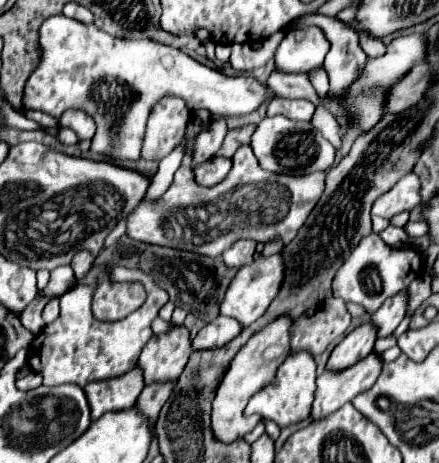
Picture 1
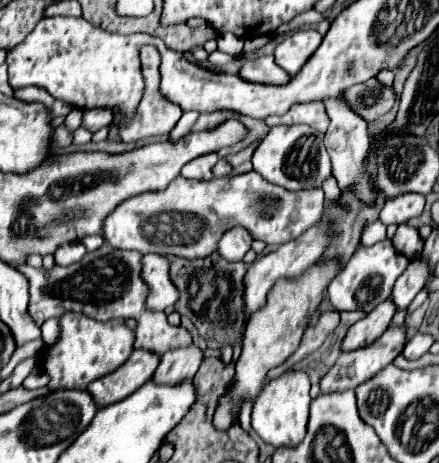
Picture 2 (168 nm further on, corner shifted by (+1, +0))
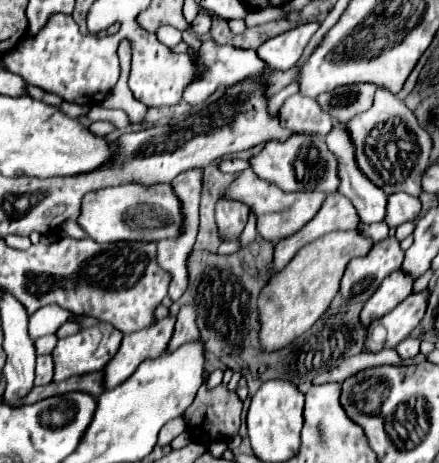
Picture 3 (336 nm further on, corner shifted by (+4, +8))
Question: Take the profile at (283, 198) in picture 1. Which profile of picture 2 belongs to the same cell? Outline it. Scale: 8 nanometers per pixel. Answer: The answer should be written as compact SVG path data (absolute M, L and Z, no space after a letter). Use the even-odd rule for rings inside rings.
M255 170L213 180L189 180L177 176L165 190L145 192L125 200L125 204L105 220L103 236L109 244L121 250L205 258L217 250L221 236L233 226L247 228L255 240L263 240L265 244L283 244L317 224L321 212L321 188L291 192L263 180Z

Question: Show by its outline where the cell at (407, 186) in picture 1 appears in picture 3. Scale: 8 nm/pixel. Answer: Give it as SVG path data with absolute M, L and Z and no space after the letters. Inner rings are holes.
M396 192L388 196L386 224L390 228L398 228L404 222L412 222L420 214L420 200L416 196L406 196L404 192Z

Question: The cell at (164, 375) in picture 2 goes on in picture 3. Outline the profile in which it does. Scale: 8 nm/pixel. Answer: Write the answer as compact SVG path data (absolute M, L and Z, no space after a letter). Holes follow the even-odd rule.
M182 306L180 312L178 312L174 336L168 344L168 350L180 348L184 342L196 340L198 336L200 336L200 332L198 332L198 326L196 326L196 308L194 306Z

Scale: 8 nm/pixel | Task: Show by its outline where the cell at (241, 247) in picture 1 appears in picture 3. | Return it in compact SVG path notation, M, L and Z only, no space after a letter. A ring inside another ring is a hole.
M224 194L216 202L216 224L222 238L236 240L248 220L248 206L238 200L226 200Z

